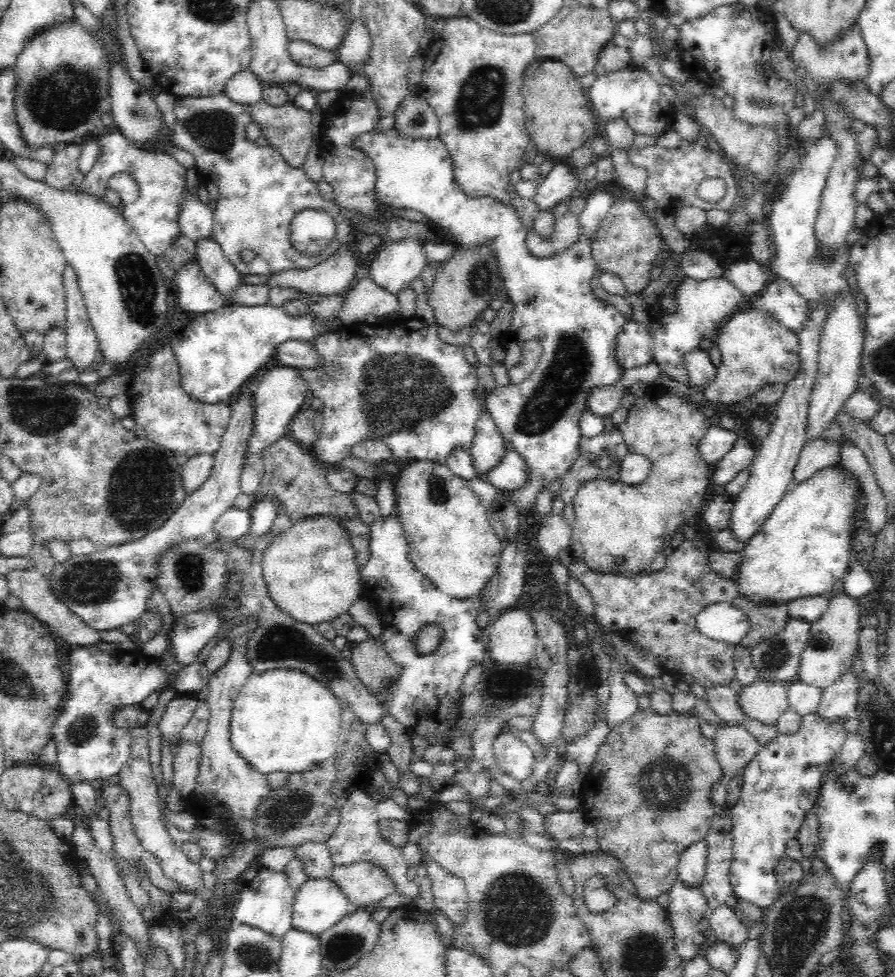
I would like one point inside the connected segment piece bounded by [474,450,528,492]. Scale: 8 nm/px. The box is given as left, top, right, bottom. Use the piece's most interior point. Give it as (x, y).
(511, 472)

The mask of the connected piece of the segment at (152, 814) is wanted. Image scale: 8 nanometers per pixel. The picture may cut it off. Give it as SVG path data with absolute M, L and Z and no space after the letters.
M134 726L130 730L130 760L122 766L120 774L118 774L118 786L128 794L128 816L132 822L132 830L134 830L134 838L138 840L138 844L156 858L156 862L162 866L164 876L168 880L172 880L178 886L190 886L190 888L204 888L202 884L202 872L198 862L192 862L184 850L182 850L182 842L174 842L172 834L168 832L168 820L162 816L162 808L160 808L160 788L156 788L154 784L154 776L152 776L152 764L150 764L150 752L148 752L148 728L142 726Z

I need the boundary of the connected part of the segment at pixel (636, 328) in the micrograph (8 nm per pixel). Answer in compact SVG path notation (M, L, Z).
M630 320L622 326L616 340L616 354L622 368L640 368L654 360L654 338L648 324Z

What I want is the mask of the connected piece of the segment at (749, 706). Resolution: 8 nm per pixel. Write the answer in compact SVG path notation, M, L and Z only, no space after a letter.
M760 680L754 686L744 688L740 706L746 716L766 726L776 726L780 716L790 710L790 686L788 682Z

